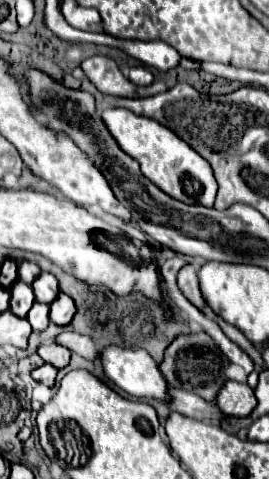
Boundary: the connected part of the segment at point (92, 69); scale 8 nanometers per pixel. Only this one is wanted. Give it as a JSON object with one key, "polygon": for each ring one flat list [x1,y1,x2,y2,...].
{"polygon":[[96,55,96,57,88,57,86,61,82,61,82,69,86,73,86,77,98,87,98,91,106,93,106,95,114,95,114,97,152,97,158,95,162,91,166,91,166,83,164,81,154,81,152,85,140,87,134,85,130,79,126,79,122,75,122,71,118,69,114,59]]}

